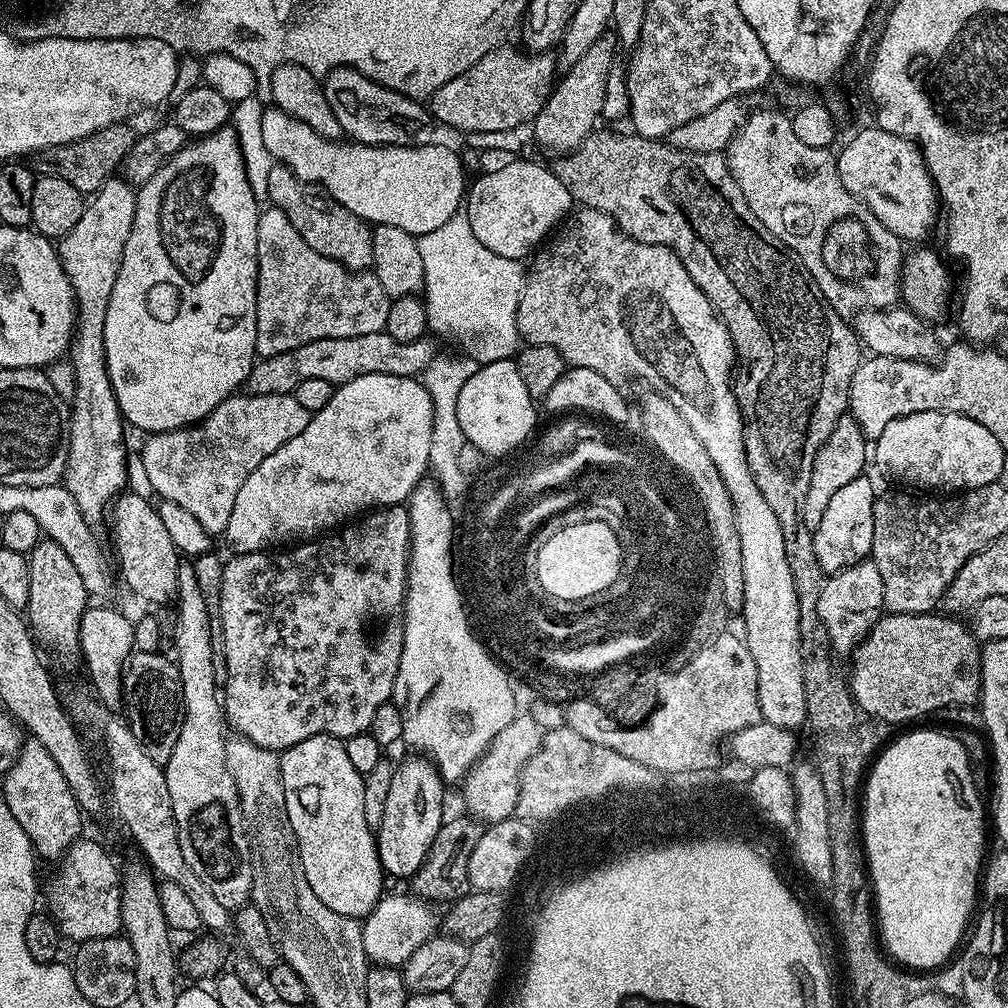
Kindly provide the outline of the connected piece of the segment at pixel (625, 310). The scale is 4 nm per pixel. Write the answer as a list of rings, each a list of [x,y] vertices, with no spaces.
[[[581,207],[579,211],[576,220],[568,218],[559,225],[555,235],[531,257],[532,265],[527,265],[526,287],[520,293],[516,311],[516,329],[520,331],[521,341],[554,346],[554,350],[562,354],[565,365],[598,370],[598,374],[617,386],[633,376],[648,384],[644,386],[651,391],[662,394],[662,398],[674,402],[678,414],[690,422],[691,435],[696,436],[701,449],[709,452],[717,468],[719,483],[724,483],[736,507],[734,529],[741,535],[740,570],[744,578],[742,639],[748,645],[750,658],[754,658],[754,670],[758,670],[760,715],[764,722],[773,723],[779,728],[797,730],[805,727],[808,711],[802,674],[798,590],[794,586],[794,574],[790,574],[790,562],[786,562],[782,526],[778,518],[774,518],[774,510],[770,510],[766,498],[762,498],[762,490],[758,490],[746,462],[744,418],[740,415],[736,394],[730,383],[736,360],[732,336],[723,320],[716,315],[716,309],[706,294],[702,294],[672,249],[630,238],[617,229],[611,216],[596,208]]]

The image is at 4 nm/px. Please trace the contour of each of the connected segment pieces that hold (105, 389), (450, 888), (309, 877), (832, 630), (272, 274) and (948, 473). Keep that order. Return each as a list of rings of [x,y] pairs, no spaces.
[[[109,178],[99,185],[100,193],[85,203],[74,230],[58,240],[60,261],[66,278],[70,278],[77,319],[70,349],[77,394],[70,404],[70,450],[62,483],[74,494],[74,502],[78,502],[78,508],[93,526],[109,515],[116,497],[125,491],[130,455],[130,449],[124,445],[126,421],[108,377],[104,349],[106,306],[110,306],[110,293],[118,279],[136,209],[137,189],[127,179],[116,179]]]
[[[461,814],[453,818],[445,819],[441,824],[438,834],[434,834],[434,842],[430,846],[430,854],[426,854],[426,862],[411,876],[411,895],[420,897],[421,900],[437,902],[436,900],[448,900],[455,902],[469,891],[468,867],[470,866],[470,854],[474,854],[474,846],[478,846],[478,838],[482,838],[485,825],[481,821]]]
[[[315,736],[306,738],[280,753],[282,790],[286,794],[286,814],[296,835],[302,870],[306,870],[306,882],[330,910],[363,918],[385,895],[385,865],[380,863],[376,849],[374,829],[366,822],[363,801],[364,776],[350,762],[344,740],[339,736]]]
[[[871,558],[854,566],[846,566],[841,572],[833,572],[825,579],[818,594],[818,618],[828,635],[829,645],[837,657],[847,657],[868,637],[869,632],[882,615],[884,587],[882,574]]]
[[[268,206],[268,208],[265,207],[261,211],[258,218],[258,282],[256,283],[257,357],[263,358],[265,356],[273,356],[274,354],[282,354],[286,350],[294,350],[294,346],[302,346],[306,342],[314,342],[318,338],[354,338],[358,334],[382,332],[386,326],[386,314],[390,314],[391,305],[392,300],[386,294],[386,290],[382,290],[382,282],[378,282],[375,271],[353,270],[346,267],[345,264],[339,264],[336,260],[331,260],[322,254],[318,254],[318,250],[306,246],[302,234],[298,234],[298,230],[294,230],[290,218],[286,218],[286,214],[282,209],[275,206]]]
[[[949,412],[899,416],[874,440],[874,460],[894,479],[901,480],[904,483],[901,485],[916,490],[937,488],[940,494],[956,494],[961,490],[997,483],[1005,457],[998,438],[994,438],[982,422]]]

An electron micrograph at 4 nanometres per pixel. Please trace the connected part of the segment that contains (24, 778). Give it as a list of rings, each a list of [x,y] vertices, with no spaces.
[[[31,738],[25,739],[14,766],[3,773],[2,780],[6,806],[10,806],[10,814],[18,818],[18,826],[22,826],[32,839],[37,857],[41,861],[59,861],[68,847],[81,839],[82,813],[74,794],[70,794],[70,786],[66,786],[66,778],[62,778],[62,770],[58,770],[54,758],[50,758],[46,746]]]

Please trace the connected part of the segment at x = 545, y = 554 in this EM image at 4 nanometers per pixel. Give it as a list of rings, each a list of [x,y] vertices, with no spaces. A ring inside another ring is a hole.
[[[581,522],[578,526],[559,531],[538,550],[538,582],[542,582],[542,590],[546,590],[546,593],[552,594],[555,598],[590,598],[599,591],[606,590],[619,578],[623,560],[619,540],[606,522]]]

